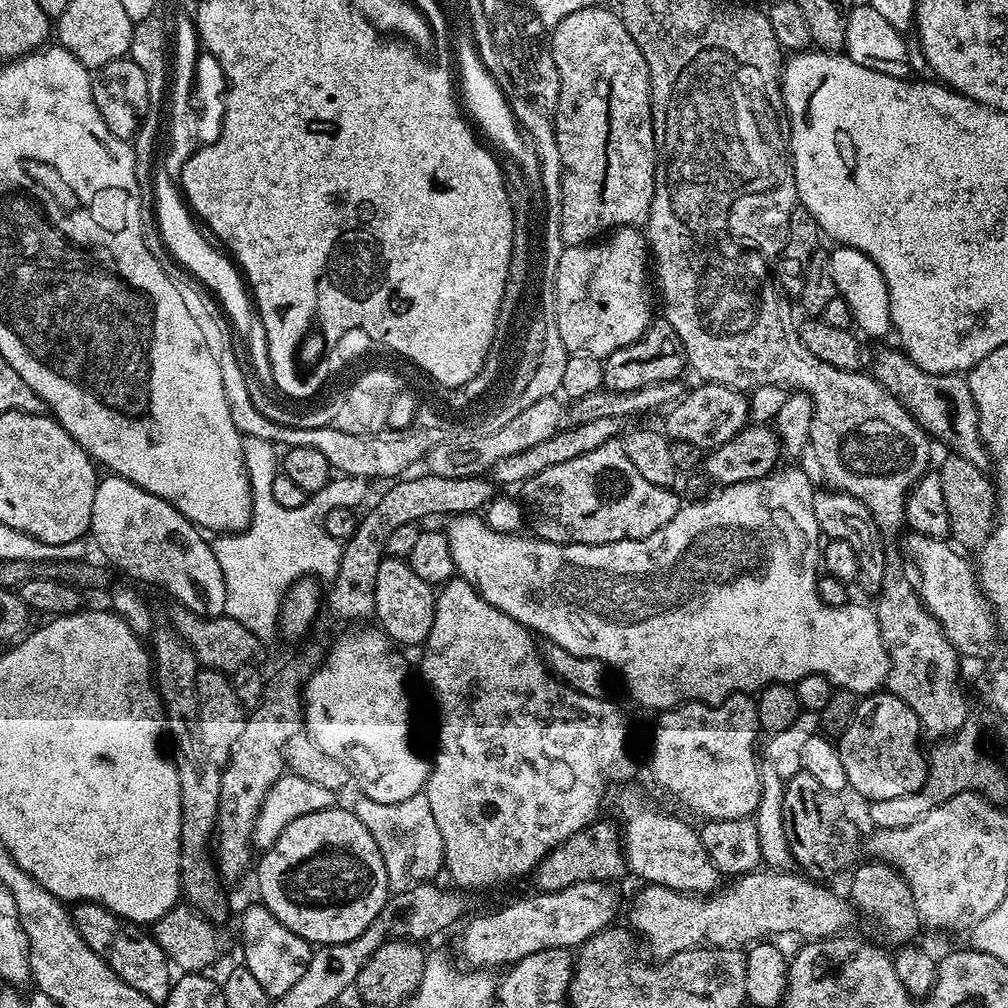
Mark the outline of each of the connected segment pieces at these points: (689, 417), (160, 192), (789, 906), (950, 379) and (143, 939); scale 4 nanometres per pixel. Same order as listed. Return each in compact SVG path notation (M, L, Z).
M721 384L699 385L680 397L667 409L668 417L662 423L662 431L669 440L690 442L694 446L711 450L716 445L734 438L749 423L749 397L741 389Z
M160 168L155 171L153 187L156 222L170 255L216 297L229 323L234 324L235 330L239 333L238 336L245 338L250 332L248 318L254 313L254 308L237 265L225 253L220 254L208 242L209 237L198 227L195 217L183 200L179 187L164 169Z
M757 870L745 876L735 877L728 889L715 894L685 894L663 888L661 884L648 884L632 900L632 909L628 912L627 923L633 933L644 935L653 957L667 958L685 952L687 948L726 948L744 946L761 938L776 938L783 932L793 932L796 936L804 936L805 941L836 938L854 917L854 908L847 899L844 900L836 892L823 888L823 883L803 875L795 876L792 870Z
M896 348L877 350L870 369L874 379L917 420L933 441L941 440L948 447L949 453L966 458L966 462L974 462L974 466L987 469L990 464L988 447L980 436L978 410L967 379L955 372L934 374L922 370L908 357L907 352Z
M80 902L71 909L71 913L78 934L82 934L86 946L98 953L110 966L110 970L114 970L114 974L118 974L118 978L126 982L126 986L134 986L138 994L150 998L150 1002L158 1006L163 1006L167 1002L174 983L173 969L162 946L158 946L158 942L152 939L143 927L122 916L115 916L109 908L104 908L100 904Z

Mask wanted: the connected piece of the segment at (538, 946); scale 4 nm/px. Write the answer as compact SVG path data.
M593 880L580 882L574 886L566 886L566 890L540 892L536 897L528 896L525 900L516 900L498 912L490 913L489 916L474 917L460 936L460 956L465 960L463 963L472 970L496 970L499 964L511 966L526 958L526 954L538 954L538 950L551 948L572 950L585 944L591 936L604 931L615 921L612 919L620 908L620 896L612 888L615 887L611 883L599 884Z

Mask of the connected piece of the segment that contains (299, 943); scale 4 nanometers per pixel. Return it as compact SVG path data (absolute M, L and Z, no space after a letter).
M255 903L240 916L240 944L244 947L242 964L250 970L250 974L254 974L258 986L266 990L268 997L275 998L286 994L286 990L290 990L290 986L302 978L314 948L294 934L294 930L282 926L282 922L278 922L278 918L274 918L274 914L263 903Z

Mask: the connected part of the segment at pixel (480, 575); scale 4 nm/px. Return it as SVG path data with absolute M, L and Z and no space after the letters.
M788 468L781 476L776 475L769 474L754 482L731 484L728 488L720 488L717 496L709 500L685 503L678 514L662 526L662 530L654 530L654 534L641 540L619 540L609 544L552 544L532 534L524 536L515 532L495 532L487 519L476 514L454 516L447 521L446 527L450 554L454 554L459 579L471 584L486 602L523 624L537 637L545 636L545 641L562 646L562 650L600 660L609 669L617 668L629 694L644 708L671 710L689 702L715 705L735 692L756 694L767 684L795 685L806 674L815 672L822 674L836 688L845 688L857 694L875 694L885 687L888 679L888 651L882 642L876 613L871 607L863 608L855 602L831 608L818 598L818 576L812 573L812 559L815 556L817 559L821 551L822 533L818 518L814 518L816 492L812 488L812 480L800 468Z

